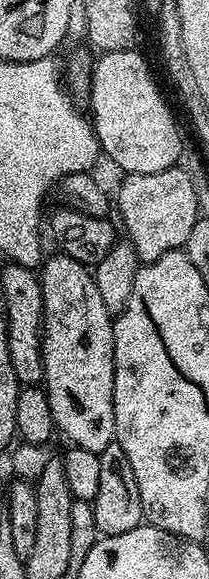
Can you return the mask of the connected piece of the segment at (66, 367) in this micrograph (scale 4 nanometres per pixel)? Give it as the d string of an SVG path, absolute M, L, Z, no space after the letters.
M63 251L57 252L57 257L49 256L39 266L38 276L42 287L42 303L44 304L44 380L43 388L50 399L50 411L54 415L54 423L57 430L72 440L71 444L77 449L85 449L91 453L99 454L107 445L113 444L116 440L116 428L114 427L114 324L113 314L108 312L106 303L102 303L102 294L98 291L98 283L93 270L87 265L78 263L72 257L65 255Z

